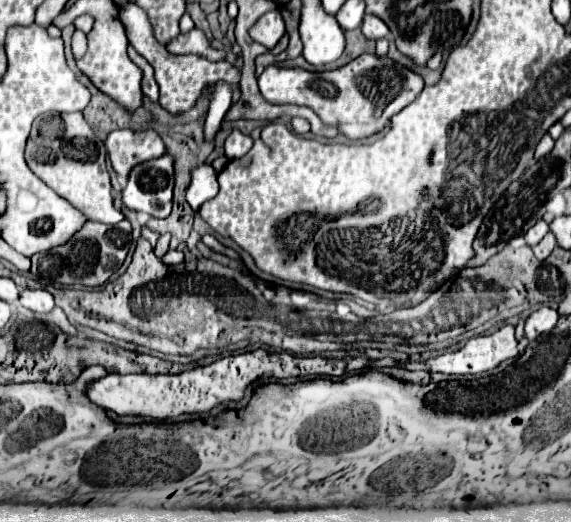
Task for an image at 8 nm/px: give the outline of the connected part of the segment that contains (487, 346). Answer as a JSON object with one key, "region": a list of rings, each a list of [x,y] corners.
{"region":[[[506,324],[494,334],[470,338],[468,344],[450,354],[442,354],[424,361],[424,364],[414,364],[414,370],[430,370],[444,374],[480,374],[500,366],[508,358],[516,358],[518,340],[514,336],[514,326]]]}

